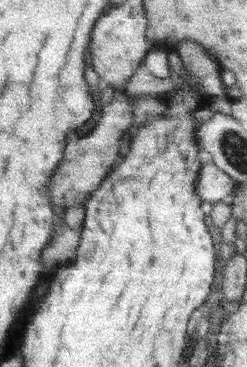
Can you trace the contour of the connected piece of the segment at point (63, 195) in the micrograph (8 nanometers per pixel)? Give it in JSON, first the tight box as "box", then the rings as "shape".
{"box":[49,88,134,212],"shape":[[[118,88],[112,101],[101,106],[101,117],[97,125],[87,135],[80,136],[75,132],[75,135],[71,136],[69,144],[65,147],[65,156],[49,183],[54,204],[60,206],[60,212],[90,199],[90,193],[97,190],[106,175],[114,168],[118,160],[118,142],[124,132],[133,125],[134,103],[125,88]]]}

